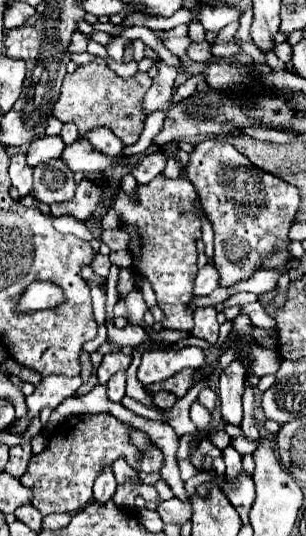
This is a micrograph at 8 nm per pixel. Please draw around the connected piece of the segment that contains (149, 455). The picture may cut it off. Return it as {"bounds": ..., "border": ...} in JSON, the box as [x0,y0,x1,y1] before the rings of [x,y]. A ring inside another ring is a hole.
{"bounds":[19,413,163,515],"border":[[[109,413],[73,415],[67,421],[67,431],[63,431],[63,435],[57,437],[51,436],[45,451],[39,453],[37,457],[36,455],[32,456],[27,472],[19,479],[21,485],[25,483],[25,487],[29,487],[33,491],[31,505],[37,507],[43,515],[47,515],[47,513],[77,513],[79,509],[83,509],[91,501],[91,487],[93,487],[93,481],[97,479],[97,475],[105,467],[111,467],[115,459],[125,459],[133,469],[139,469],[139,471],[145,471],[145,473],[159,473],[161,465],[163,465],[161,449],[157,449],[157,447],[151,447],[151,449],[145,449],[145,451],[137,449],[131,443],[131,437],[129,437],[131,431],[133,431],[133,427],[129,423],[123,423],[123,421],[119,421],[117,417],[113,417]]]}

